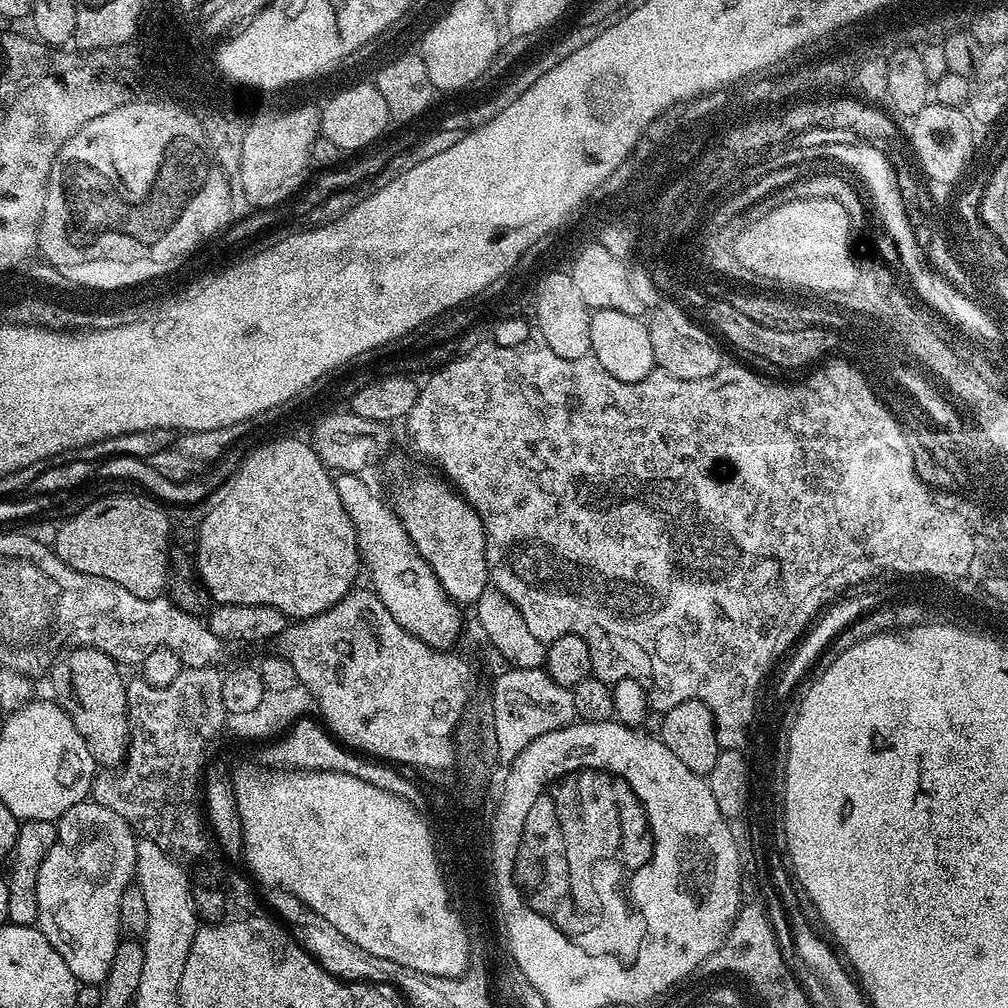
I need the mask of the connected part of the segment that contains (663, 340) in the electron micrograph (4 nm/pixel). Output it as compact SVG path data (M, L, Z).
M657 304L649 311L646 316L648 333L650 334L650 346L654 349L654 358L656 359L656 368L666 374L674 374L674 378L710 378L722 367L720 360L720 348L716 345L717 337L703 323L695 324L687 316L685 309L679 304Z

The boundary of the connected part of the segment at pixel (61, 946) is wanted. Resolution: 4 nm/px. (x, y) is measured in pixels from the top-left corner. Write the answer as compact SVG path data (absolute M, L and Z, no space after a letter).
M95 802L75 804L55 821L56 845L46 854L42 870L38 870L38 925L50 946L62 954L62 962L70 966L77 981L83 984L103 985L108 979L110 962L122 939L120 930L120 903L122 894L133 887L136 879L137 833L133 825L114 810Z

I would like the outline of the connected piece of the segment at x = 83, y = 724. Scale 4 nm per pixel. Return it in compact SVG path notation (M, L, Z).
M69 647L50 669L55 703L69 716L97 765L115 770L128 757L130 722L128 721L128 689L120 677L121 665L102 650Z

